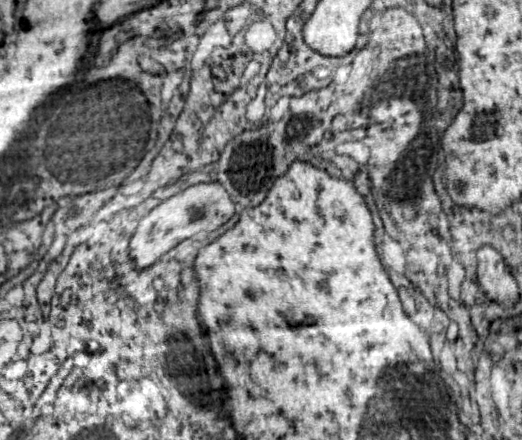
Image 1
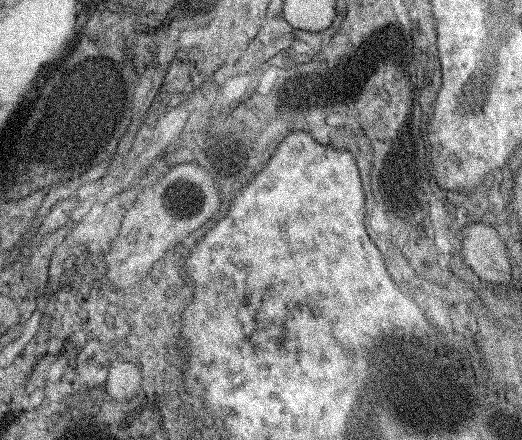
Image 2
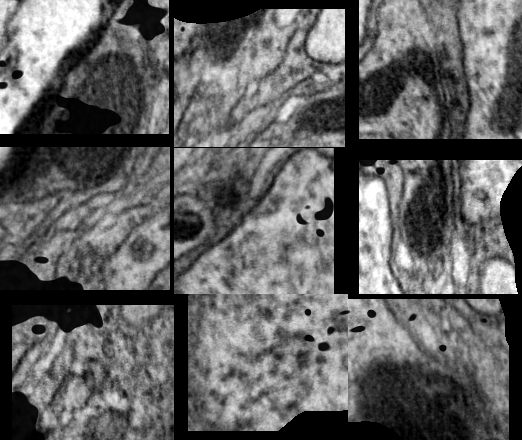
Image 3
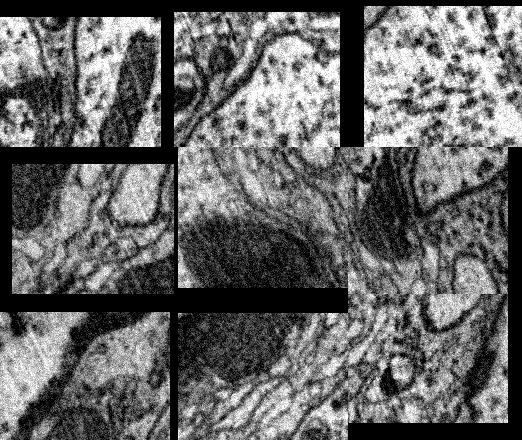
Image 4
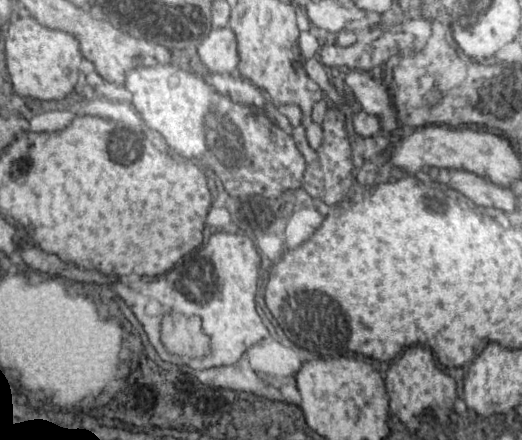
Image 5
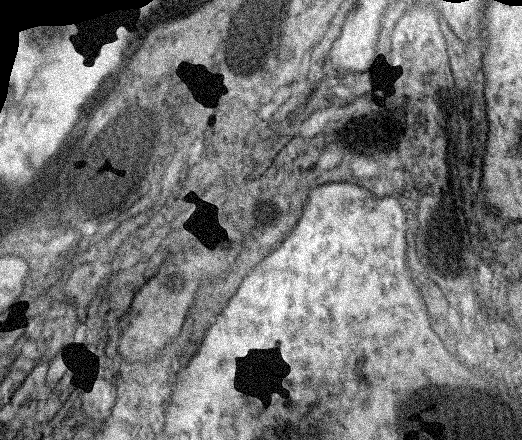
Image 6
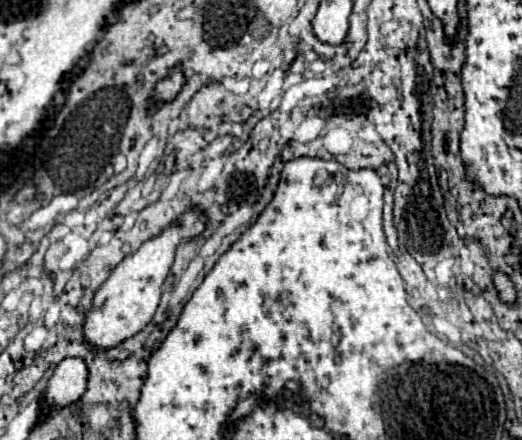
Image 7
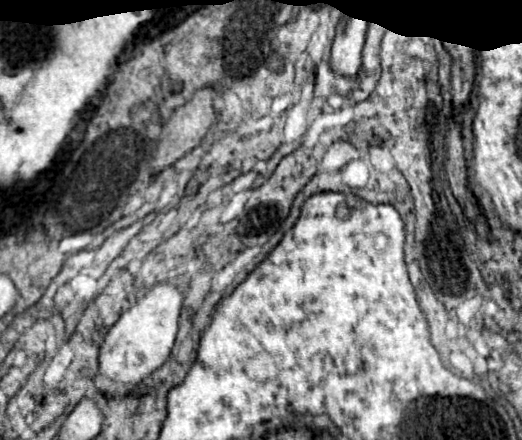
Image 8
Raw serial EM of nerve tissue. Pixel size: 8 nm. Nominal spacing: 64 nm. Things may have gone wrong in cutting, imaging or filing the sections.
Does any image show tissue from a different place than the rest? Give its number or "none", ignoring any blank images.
5

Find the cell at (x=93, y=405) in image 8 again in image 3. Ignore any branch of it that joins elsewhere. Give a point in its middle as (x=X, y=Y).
(x=96, y=370)

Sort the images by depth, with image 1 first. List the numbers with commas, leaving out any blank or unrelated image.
1, 2, 3, 4, 6, 7, 8

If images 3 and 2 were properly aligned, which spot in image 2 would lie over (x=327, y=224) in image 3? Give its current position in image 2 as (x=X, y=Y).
(x=322, y=203)

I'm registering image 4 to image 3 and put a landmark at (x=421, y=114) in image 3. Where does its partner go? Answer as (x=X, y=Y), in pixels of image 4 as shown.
(x=21, y=142)

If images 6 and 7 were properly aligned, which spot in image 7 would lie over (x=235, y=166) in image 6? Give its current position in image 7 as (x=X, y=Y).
(x=211, y=141)

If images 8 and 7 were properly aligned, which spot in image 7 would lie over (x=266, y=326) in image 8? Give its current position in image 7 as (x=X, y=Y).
(x=245, y=295)

